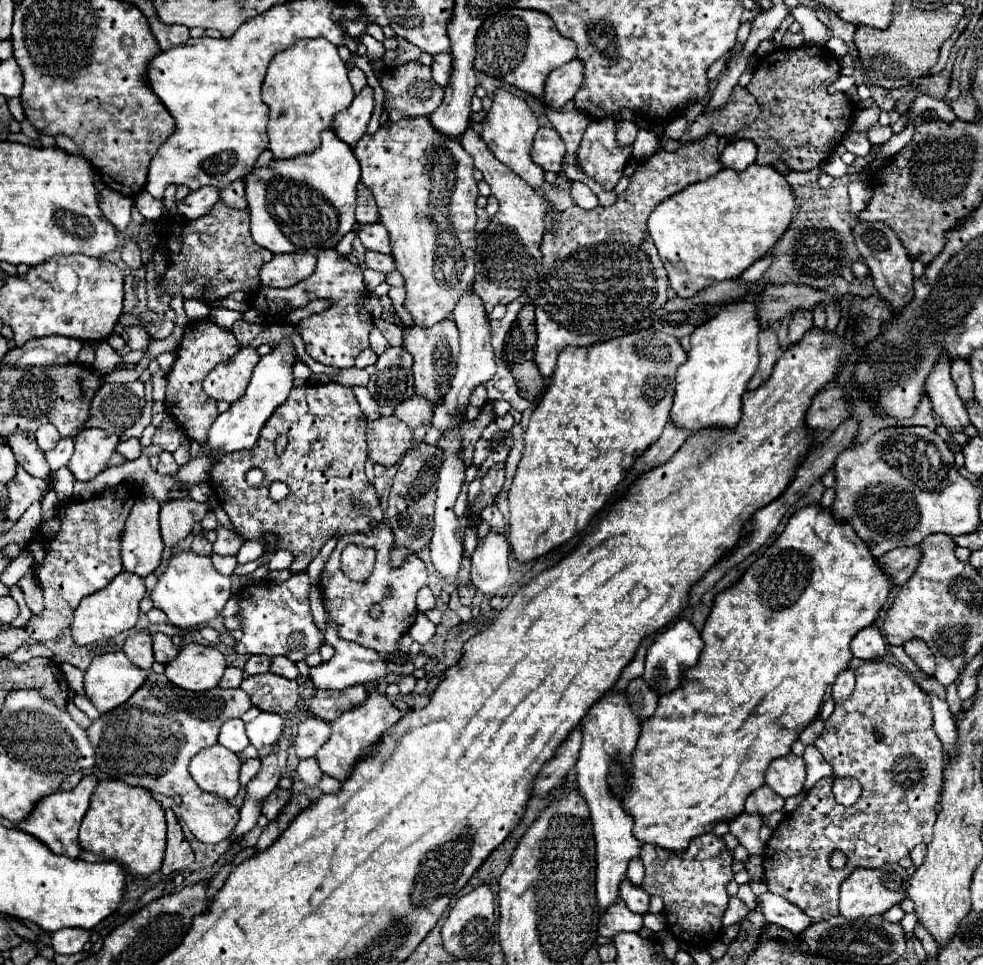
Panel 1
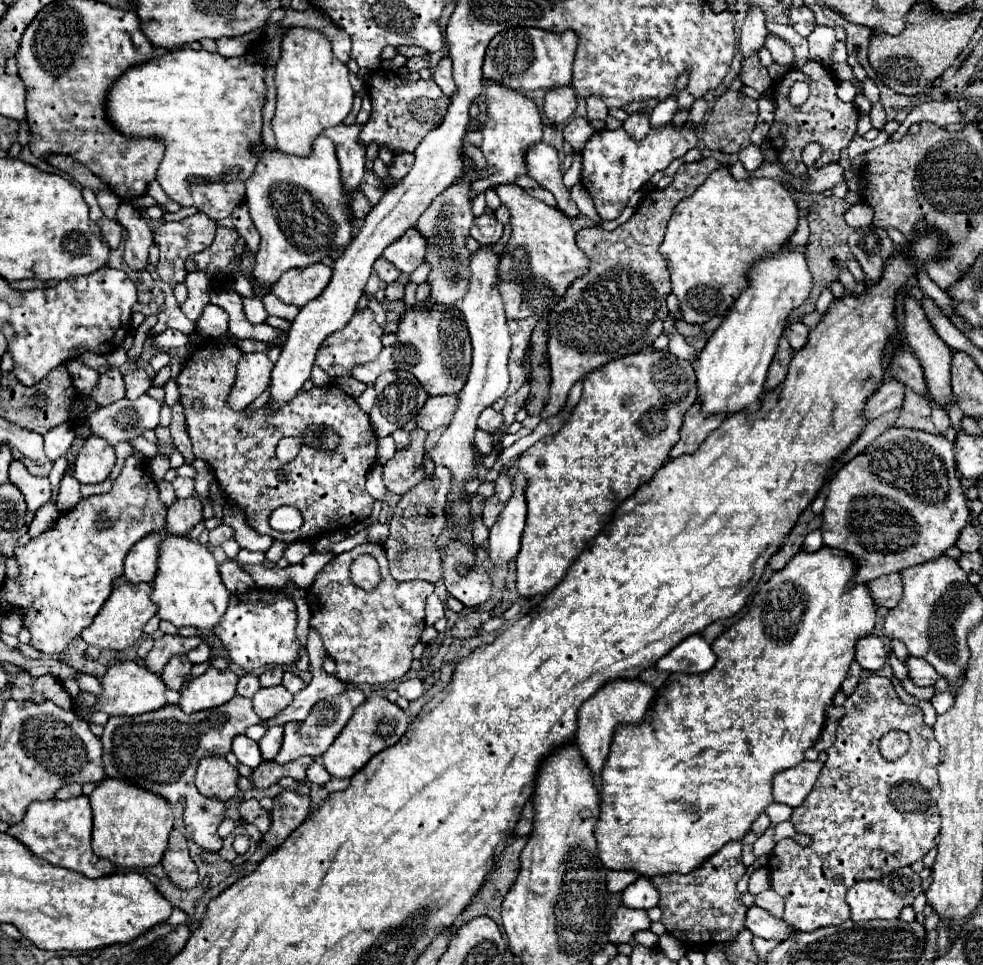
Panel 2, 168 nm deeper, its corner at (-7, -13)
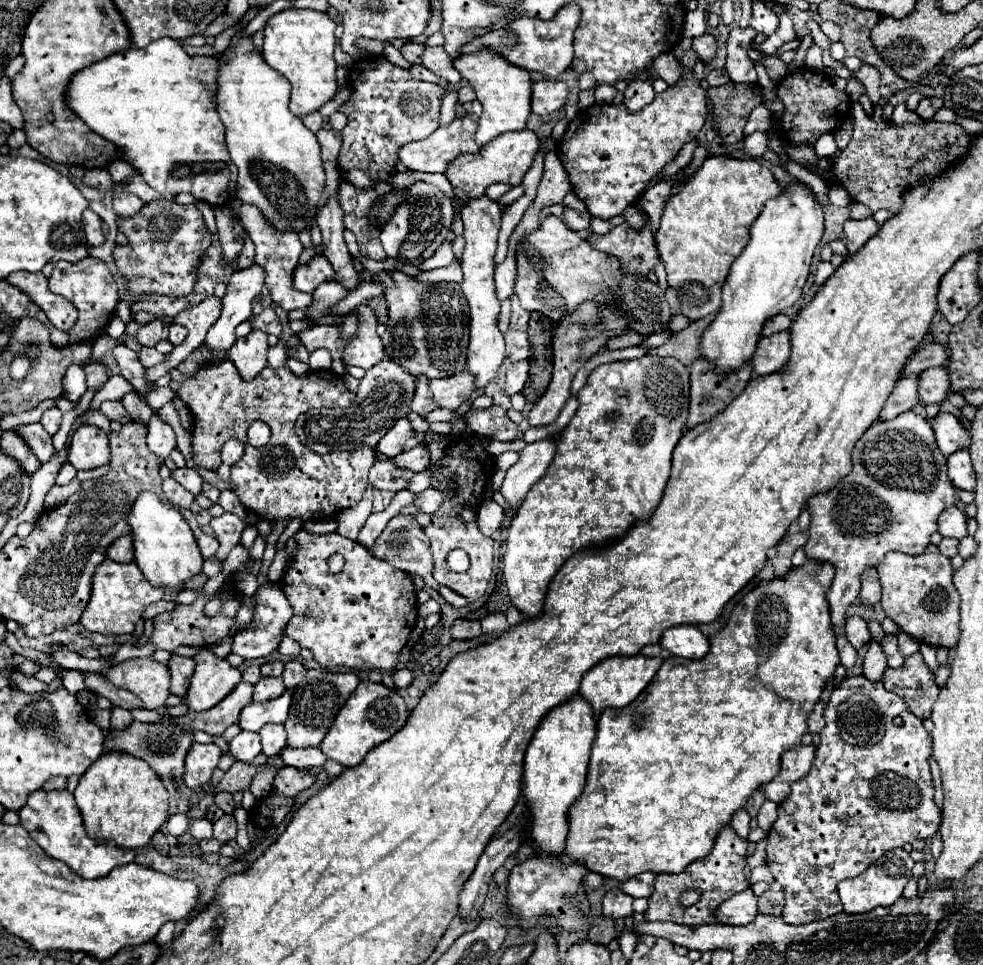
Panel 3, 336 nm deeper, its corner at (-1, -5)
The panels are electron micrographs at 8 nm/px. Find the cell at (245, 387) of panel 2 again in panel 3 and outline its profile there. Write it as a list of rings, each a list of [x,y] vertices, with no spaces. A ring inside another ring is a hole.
[[[252,330],[246,340],[236,340],[236,344],[230,348],[228,358],[238,368],[240,376],[248,382],[254,380],[266,366],[266,354],[268,354],[268,342],[266,332]]]

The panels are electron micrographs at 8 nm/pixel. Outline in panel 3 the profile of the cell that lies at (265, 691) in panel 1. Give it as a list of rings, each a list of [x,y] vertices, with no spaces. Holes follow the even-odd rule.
[[[260,678],[258,684],[254,684],[254,702],[268,702],[278,696],[282,696],[286,686],[280,678]]]

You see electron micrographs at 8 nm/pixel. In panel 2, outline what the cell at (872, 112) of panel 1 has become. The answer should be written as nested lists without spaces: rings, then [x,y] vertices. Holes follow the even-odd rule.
[[[880,102],[872,104],[870,120],[872,120],[872,126],[874,126],[874,128],[882,130],[882,126],[884,126],[884,122],[886,122],[886,112],[884,112],[884,108],[882,108],[882,104],[880,104]]]

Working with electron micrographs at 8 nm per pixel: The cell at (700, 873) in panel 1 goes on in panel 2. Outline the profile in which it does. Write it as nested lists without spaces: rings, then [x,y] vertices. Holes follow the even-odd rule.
[[[728,842],[720,852],[710,856],[700,868],[690,874],[666,874],[654,876],[652,882],[660,890],[660,910],[662,924],[668,934],[680,940],[686,948],[712,946],[730,940],[744,928],[746,906],[742,904],[742,894],[736,890],[736,882],[746,874],[742,864],[742,844]]]

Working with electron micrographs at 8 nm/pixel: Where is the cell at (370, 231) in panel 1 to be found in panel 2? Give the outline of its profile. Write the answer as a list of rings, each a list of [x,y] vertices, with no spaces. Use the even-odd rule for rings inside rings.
[[[410,228],[400,240],[384,250],[384,258],[392,262],[400,272],[410,274],[424,262],[424,252],[424,236],[420,236],[416,228]]]

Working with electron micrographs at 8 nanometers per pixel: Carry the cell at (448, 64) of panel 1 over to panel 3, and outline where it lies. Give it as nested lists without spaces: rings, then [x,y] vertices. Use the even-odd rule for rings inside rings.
[[[442,46],[436,48],[426,48],[424,56],[422,56],[422,64],[434,72],[436,76],[444,78],[448,84],[458,84],[462,80],[460,72],[450,64],[450,56],[446,54],[446,50]]]

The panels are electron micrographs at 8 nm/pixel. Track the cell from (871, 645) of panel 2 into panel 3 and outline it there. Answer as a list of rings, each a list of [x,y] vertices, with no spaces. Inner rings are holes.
[[[852,616],[852,618],[846,618],[846,636],[848,636],[848,642],[858,650],[866,644],[870,644],[872,640],[872,634],[866,626],[866,622],[858,616]]]

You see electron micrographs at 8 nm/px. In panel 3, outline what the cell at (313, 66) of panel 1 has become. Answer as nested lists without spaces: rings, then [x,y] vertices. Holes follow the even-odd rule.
[[[284,10],[274,14],[264,28],[262,56],[270,68],[280,72],[292,84],[290,112],[298,118],[314,114],[332,100],[338,92],[336,84],[336,60],[334,60],[334,36],[336,24],[328,14],[314,10]]]

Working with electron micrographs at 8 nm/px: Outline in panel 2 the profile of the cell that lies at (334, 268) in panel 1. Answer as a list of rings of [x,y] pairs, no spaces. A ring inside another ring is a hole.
[[[360,308],[360,310],[356,310],[356,314],[348,322],[348,326],[344,326],[340,332],[336,332],[336,334],[332,334],[332,336],[328,336],[324,340],[324,344],[320,346],[320,350],[316,354],[316,364],[324,372],[328,372],[330,376],[334,376],[334,378],[348,376],[350,370],[352,370],[352,366],[372,362],[380,354],[380,350],[382,350],[382,342],[380,342],[382,334],[384,334],[384,330],[382,330],[382,326],[376,324],[372,310]]]

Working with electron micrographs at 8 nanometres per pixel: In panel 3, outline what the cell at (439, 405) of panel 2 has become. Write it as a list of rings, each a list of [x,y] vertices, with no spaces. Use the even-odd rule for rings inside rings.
[[[464,370],[450,378],[430,380],[430,390],[438,408],[456,410],[470,398],[470,394],[474,392],[474,384],[470,384],[470,374]]]

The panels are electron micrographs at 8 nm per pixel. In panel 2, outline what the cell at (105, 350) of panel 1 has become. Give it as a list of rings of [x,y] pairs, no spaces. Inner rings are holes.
[[[136,368],[134,372],[126,374],[124,382],[126,382],[126,398],[128,400],[140,398],[142,394],[148,392],[148,388],[152,388],[152,378],[142,368]]]

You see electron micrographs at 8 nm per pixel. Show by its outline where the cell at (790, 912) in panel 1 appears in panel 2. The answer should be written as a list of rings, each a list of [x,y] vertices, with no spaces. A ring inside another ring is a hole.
[[[760,906],[748,908],[744,928],[748,928],[754,936],[766,938],[766,940],[786,940],[788,936],[794,934],[794,928],[790,928],[784,920],[770,916]]]

